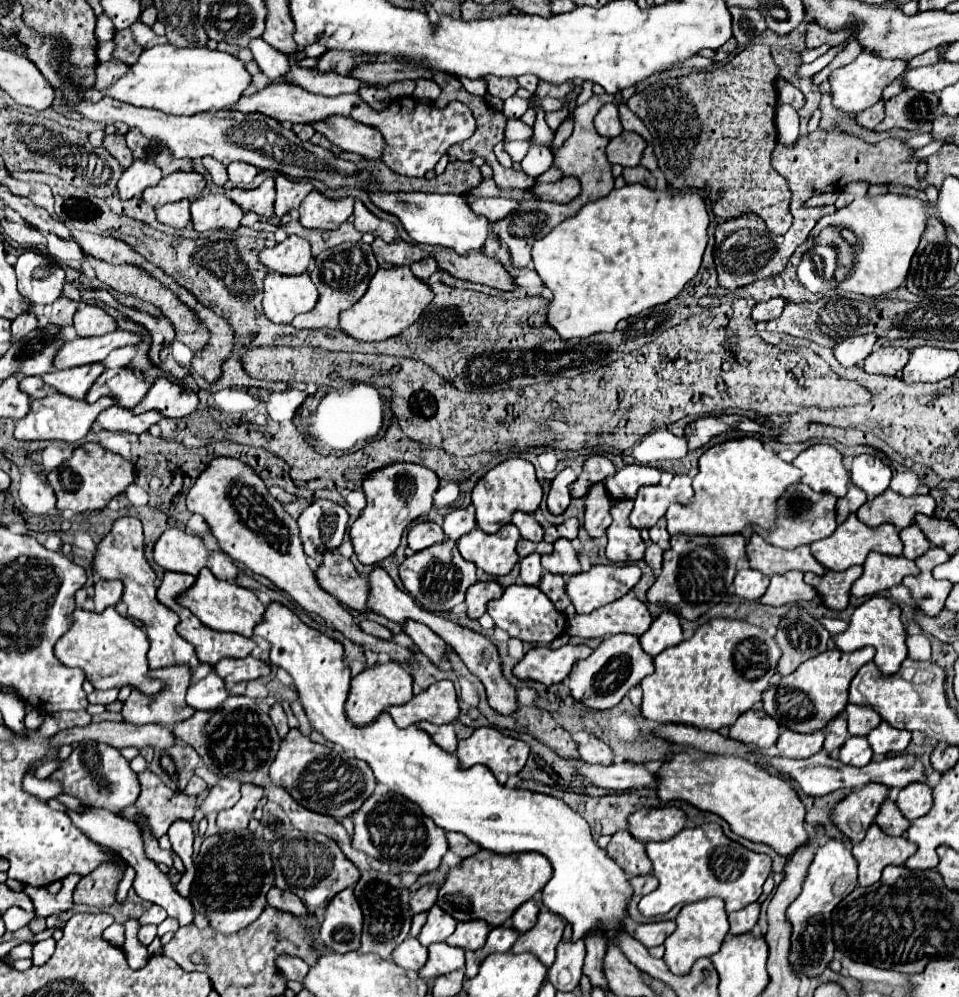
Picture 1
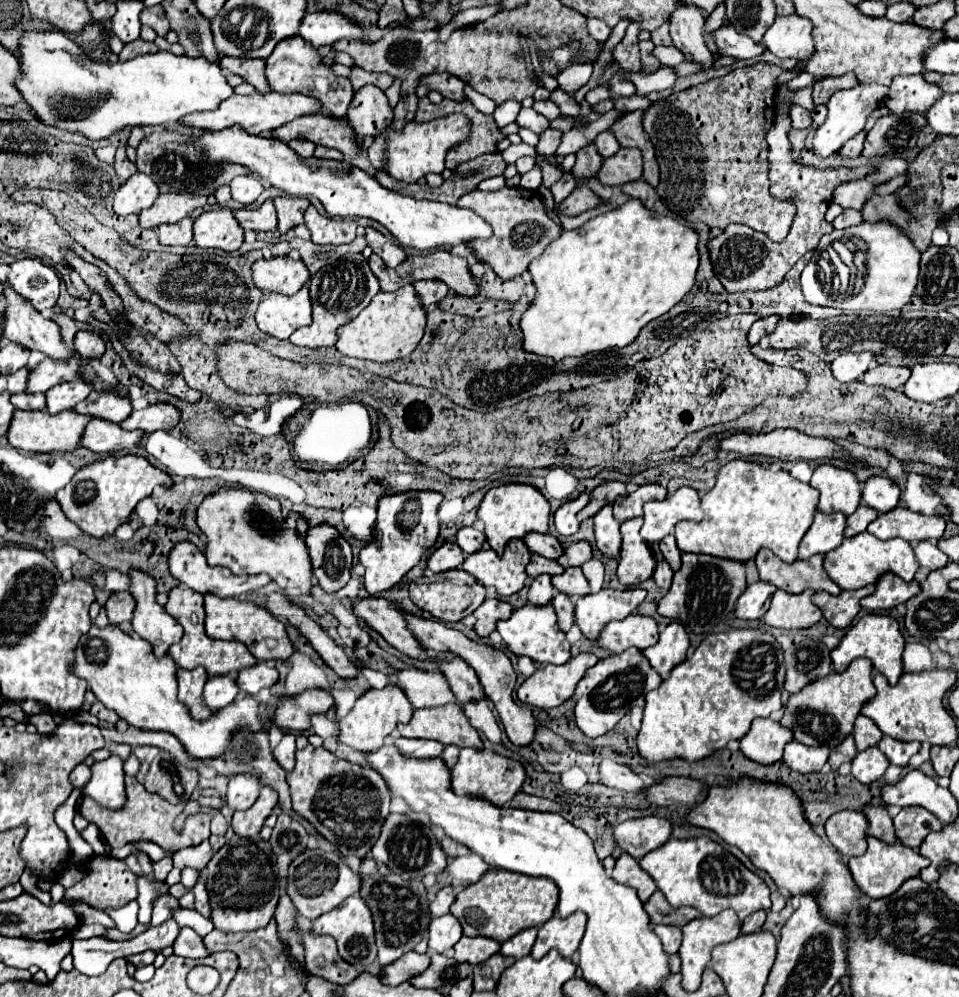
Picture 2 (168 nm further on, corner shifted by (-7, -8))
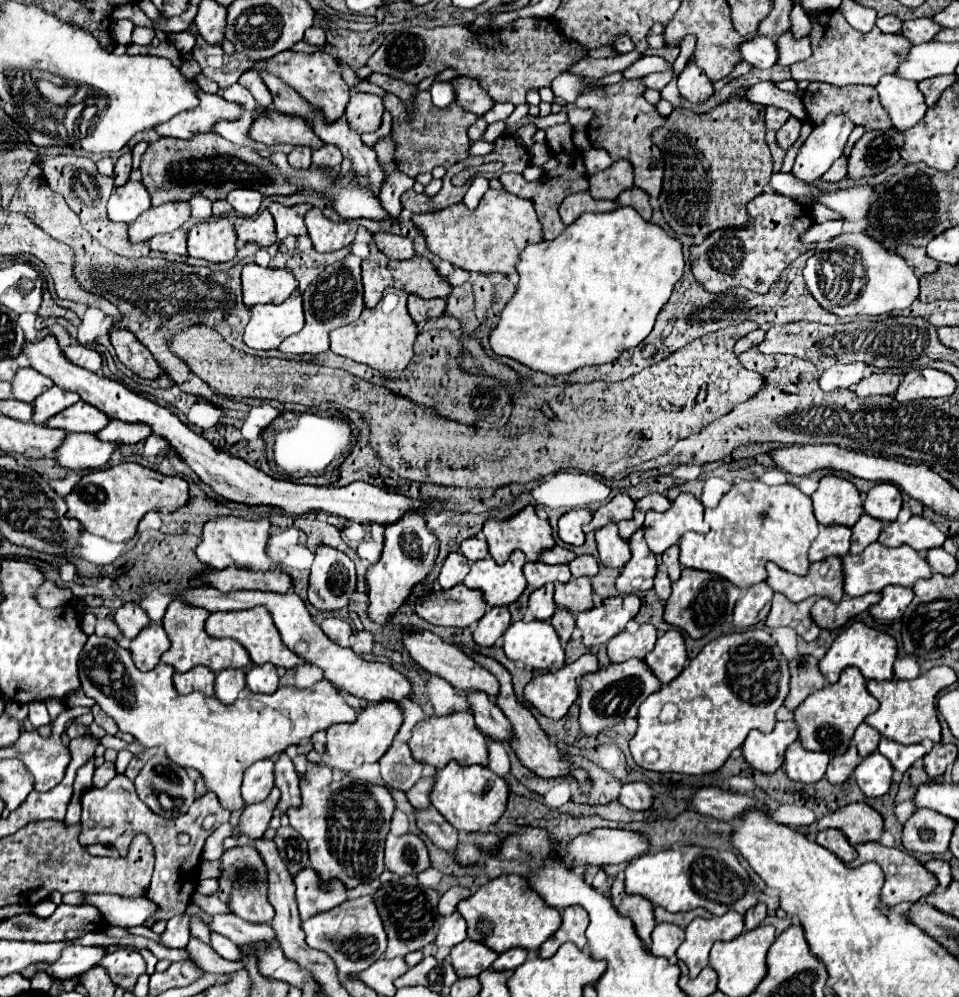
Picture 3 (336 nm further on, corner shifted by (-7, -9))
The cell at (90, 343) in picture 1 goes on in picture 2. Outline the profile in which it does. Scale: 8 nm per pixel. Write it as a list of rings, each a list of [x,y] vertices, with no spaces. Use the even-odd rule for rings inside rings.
[[[74,355],[68,361],[42,359],[36,367],[30,369],[26,393],[44,393],[44,391],[48,391],[50,387],[54,387],[58,383],[74,381],[78,377],[76,369],[80,367],[82,361],[86,361],[86,359],[82,359],[80,355]]]

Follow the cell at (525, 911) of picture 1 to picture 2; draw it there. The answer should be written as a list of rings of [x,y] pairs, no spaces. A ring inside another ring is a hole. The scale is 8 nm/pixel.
[[[536,927],[526,929],[526,931],[520,931],[518,935],[514,935],[512,939],[508,939],[508,941],[502,943],[500,955],[514,957],[514,959],[520,959],[520,957],[524,957],[524,955],[530,955],[532,945],[534,945],[534,941],[536,941],[536,933],[538,933]]]

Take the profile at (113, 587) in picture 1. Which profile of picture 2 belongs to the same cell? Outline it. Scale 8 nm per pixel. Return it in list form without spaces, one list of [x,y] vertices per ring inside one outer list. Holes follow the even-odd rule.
[[[122,591],[122,593],[112,593],[108,603],[106,603],[106,613],[112,625],[122,625],[126,621],[132,621],[132,613],[134,613],[136,601],[130,593]]]

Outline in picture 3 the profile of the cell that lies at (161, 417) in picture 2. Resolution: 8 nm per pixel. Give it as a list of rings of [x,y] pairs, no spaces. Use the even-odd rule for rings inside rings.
[[[112,420],[98,436],[104,442],[118,442],[118,444],[136,444],[150,436],[150,428],[144,422],[120,422]]]

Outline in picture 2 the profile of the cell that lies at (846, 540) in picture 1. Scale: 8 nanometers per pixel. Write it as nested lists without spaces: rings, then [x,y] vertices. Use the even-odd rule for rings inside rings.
[[[860,533],[858,537],[844,539],[840,547],[826,553],[824,567],[830,579],[840,589],[862,589],[868,583],[876,583],[884,573],[894,573],[904,581],[914,581],[914,575],[920,569],[920,565],[916,565],[916,557],[908,541],[904,539],[882,541],[870,533]]]

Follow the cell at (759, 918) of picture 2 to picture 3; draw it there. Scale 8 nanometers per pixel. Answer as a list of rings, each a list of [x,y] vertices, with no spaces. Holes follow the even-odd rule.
[[[756,904],[752,910],[748,910],[748,914],[744,916],[744,922],[746,922],[746,930],[754,930],[762,924],[762,920],[766,918],[766,904]]]

